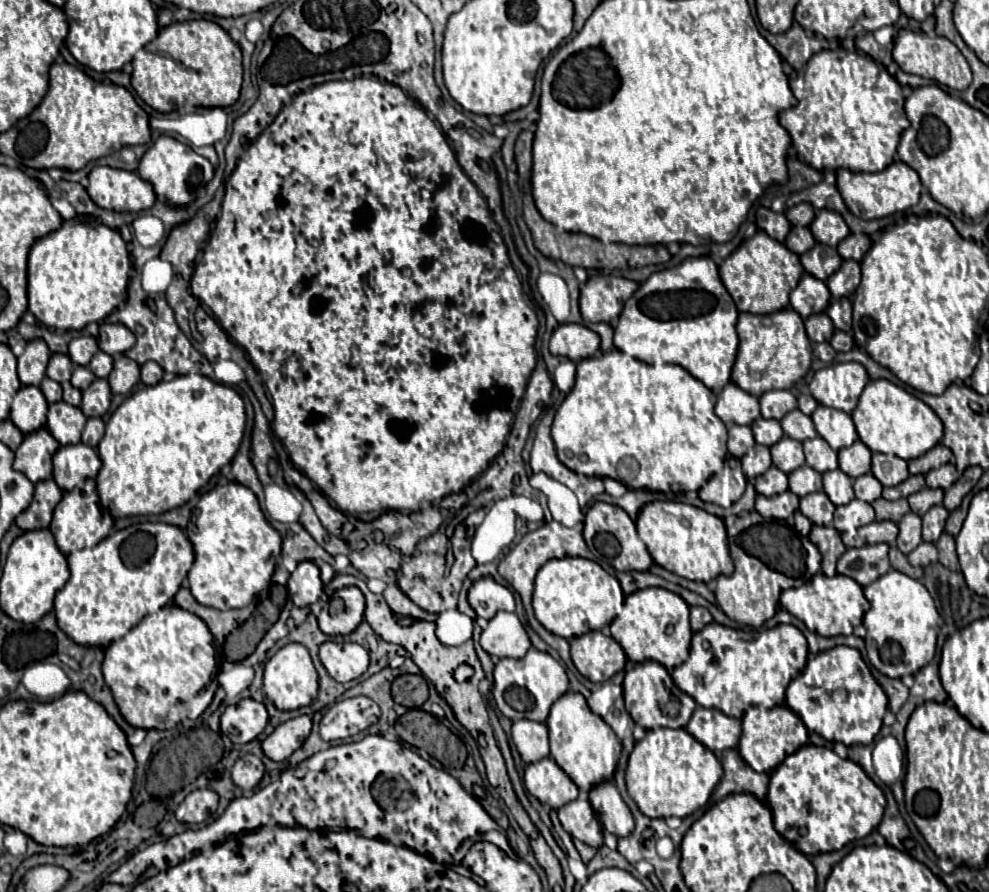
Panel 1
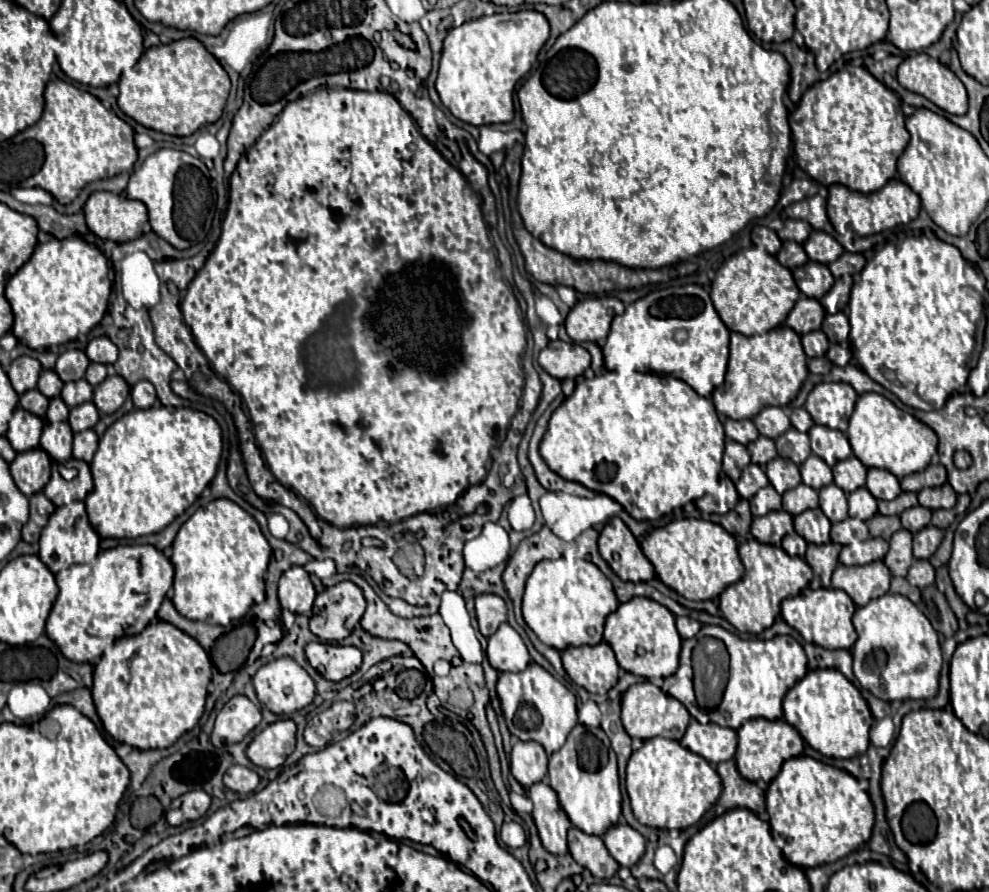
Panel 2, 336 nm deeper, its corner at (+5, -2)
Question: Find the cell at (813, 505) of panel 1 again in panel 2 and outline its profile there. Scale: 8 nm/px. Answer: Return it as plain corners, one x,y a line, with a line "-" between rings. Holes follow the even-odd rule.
818,507
816,509
806,509
804,513
796,515
794,517
794,529
808,543
822,545
822,543
830,541
830,521

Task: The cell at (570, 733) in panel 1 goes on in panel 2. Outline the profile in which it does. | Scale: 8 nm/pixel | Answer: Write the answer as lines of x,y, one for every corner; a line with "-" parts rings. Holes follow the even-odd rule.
576,725
572,733
568,735
564,747
554,751
548,759
548,779
546,783
556,791
558,801
562,809
566,811
572,825
586,831
588,835
602,835
610,823
616,823
622,813
622,793
620,793
620,777
616,767
616,755
610,751
610,761
598,769
598,771
586,771
578,765
578,753
576,753
576,739
580,737
580,731
586,731
584,725

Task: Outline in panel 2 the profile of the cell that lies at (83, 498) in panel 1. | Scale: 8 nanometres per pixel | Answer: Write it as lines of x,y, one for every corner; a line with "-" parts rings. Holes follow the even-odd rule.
72,501
70,505
62,505
62,507
56,507
56,511
54,511
54,515
50,517
50,521
48,521
48,525
46,525
46,531
42,531
42,537
40,537
40,559
46,563
46,567
52,571
55,575
58,575
60,571
66,571
66,569
70,569
70,567
74,567
74,565
82,565
82,569
90,569
90,565
94,565
96,563
96,557
102,553
102,551
106,550
101,550
100,548
100,535
94,531
94,527
90,525
90,519
88,519
88,513
86,513
86,507
84,507
84,503
82,501

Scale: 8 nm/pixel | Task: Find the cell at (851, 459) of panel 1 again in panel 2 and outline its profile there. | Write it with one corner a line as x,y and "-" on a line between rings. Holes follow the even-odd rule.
854,455
844,459
842,463
836,463
832,471
834,471
834,483
846,493
852,493
858,487
864,487
866,483
866,467

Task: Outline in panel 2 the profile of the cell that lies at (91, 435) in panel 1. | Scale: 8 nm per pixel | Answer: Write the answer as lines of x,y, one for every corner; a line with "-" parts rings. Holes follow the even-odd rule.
94,429
80,431
80,433
74,435
74,451
72,451
72,457
90,463
92,457
94,457
94,453
96,453
96,449
98,449
98,435
96,435

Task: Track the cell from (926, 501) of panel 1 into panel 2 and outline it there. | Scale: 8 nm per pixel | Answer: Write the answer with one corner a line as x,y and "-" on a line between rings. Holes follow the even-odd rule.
922,505
910,507
910,509
906,509
906,511
900,515
902,527
908,529
908,531
912,531
912,533
916,533
916,531
920,531
922,527
930,525
930,517
932,517
932,511
926,509
926,507
922,507

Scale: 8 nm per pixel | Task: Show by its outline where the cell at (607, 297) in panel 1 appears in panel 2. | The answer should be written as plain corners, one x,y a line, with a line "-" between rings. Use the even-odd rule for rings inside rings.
590,297
578,301
566,317
566,331
576,343
594,341
602,347
614,315
620,315
622,311
624,303
616,297

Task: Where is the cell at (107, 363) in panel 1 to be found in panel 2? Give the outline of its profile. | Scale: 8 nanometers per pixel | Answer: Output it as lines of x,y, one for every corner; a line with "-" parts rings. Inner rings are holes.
90,363
88,371
86,371
86,381
90,385
98,385
98,383
102,383
106,379
106,375
108,375
106,365
102,365
102,363

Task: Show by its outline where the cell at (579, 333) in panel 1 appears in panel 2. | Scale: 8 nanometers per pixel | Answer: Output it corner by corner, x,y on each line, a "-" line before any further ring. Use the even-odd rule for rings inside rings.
550,341
538,355
540,367
556,379
580,377
590,367
590,353
578,343

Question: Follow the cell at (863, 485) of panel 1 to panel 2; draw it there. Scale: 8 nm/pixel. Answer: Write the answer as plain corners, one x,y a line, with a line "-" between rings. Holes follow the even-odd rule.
860,487
848,493
848,515
850,517
868,521
874,513
876,513
876,497
866,487

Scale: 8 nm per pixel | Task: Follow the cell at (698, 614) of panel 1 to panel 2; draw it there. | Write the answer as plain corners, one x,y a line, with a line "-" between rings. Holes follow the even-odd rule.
678,617
676,627
678,627
678,633
680,633
682,639
690,639
700,631
702,625
696,619
690,619
690,617

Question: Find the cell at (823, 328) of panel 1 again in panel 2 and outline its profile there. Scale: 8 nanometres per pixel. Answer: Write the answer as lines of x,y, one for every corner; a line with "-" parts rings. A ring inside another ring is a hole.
810,331
806,335
802,335
802,347
804,353
808,357
824,357
828,351
828,337
824,335
824,331

